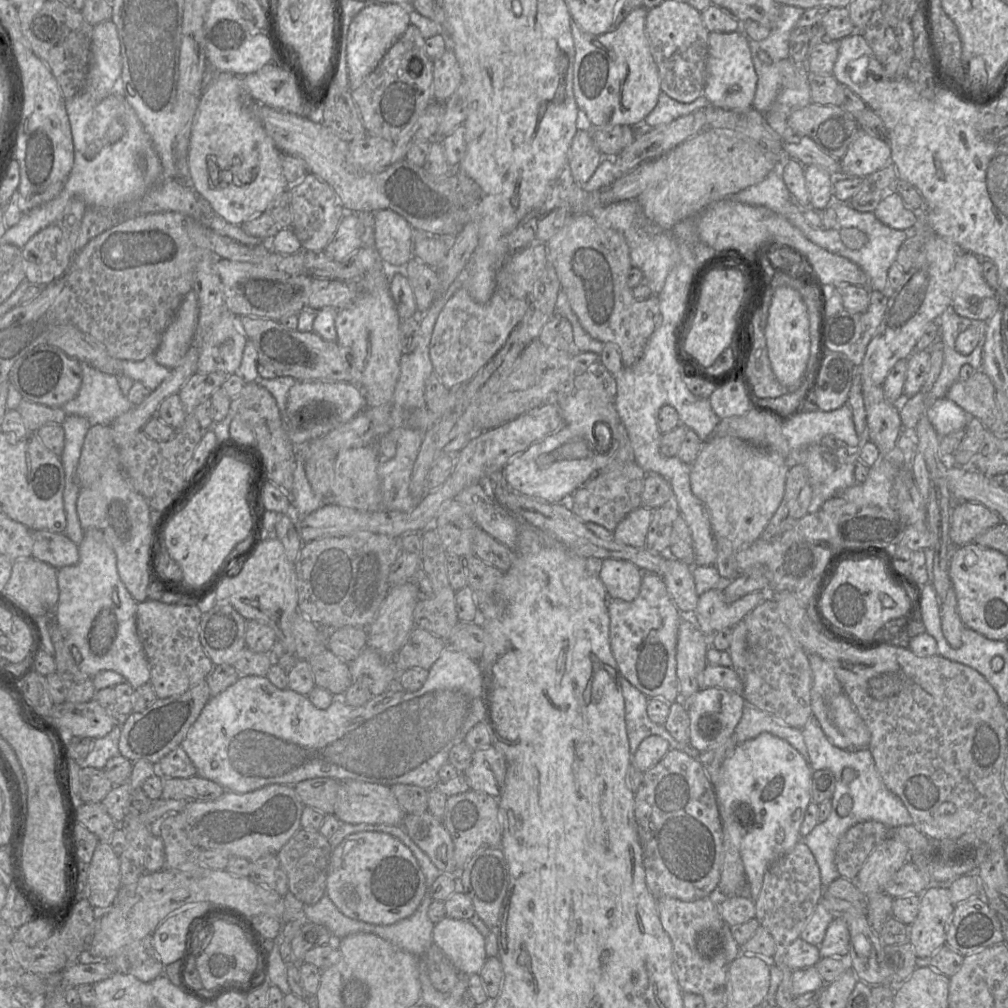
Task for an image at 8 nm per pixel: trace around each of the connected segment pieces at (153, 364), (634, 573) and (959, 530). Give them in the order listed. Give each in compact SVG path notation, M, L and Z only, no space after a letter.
M148 356L139 361L122 361L122 374L140 382L151 391L156 389L170 373L170 369L160 365L153 356Z
M605 558L600 561L599 577L609 599L631 601L640 591L642 571L631 562Z
M957 501L951 511L949 534L951 540L961 547L1003 521L997 513L978 502Z

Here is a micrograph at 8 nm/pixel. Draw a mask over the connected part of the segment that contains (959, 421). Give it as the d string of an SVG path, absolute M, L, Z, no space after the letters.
M946 396L933 401L925 414L940 437L967 426L967 415Z

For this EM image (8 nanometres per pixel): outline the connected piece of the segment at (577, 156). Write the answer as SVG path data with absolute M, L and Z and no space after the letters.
M578 130L569 149L567 163L567 168L575 182L578 184L587 182L603 158L589 132Z

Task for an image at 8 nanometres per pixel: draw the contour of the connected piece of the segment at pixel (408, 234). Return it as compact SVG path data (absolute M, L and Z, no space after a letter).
M378 210L373 216L375 249L392 275L393 268L402 268L413 259L414 229L392 210Z

